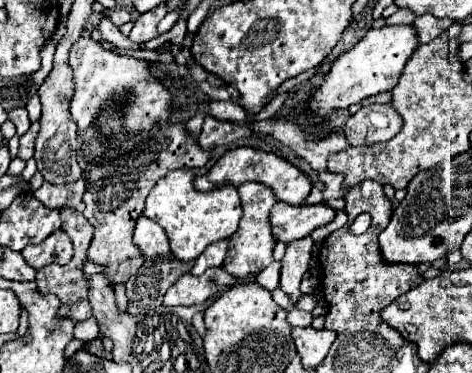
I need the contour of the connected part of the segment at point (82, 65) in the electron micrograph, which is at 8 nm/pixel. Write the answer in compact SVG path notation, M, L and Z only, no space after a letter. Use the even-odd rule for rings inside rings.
M80 37L71 47L69 63L77 85L75 95L71 99L71 115L81 131L95 125L95 119L101 113L103 103L107 103L107 99L111 97L123 97L127 107L123 127L133 135L149 131L161 119L169 119L171 95L157 79L151 77L145 61L113 53L103 45L95 43L92 38Z

